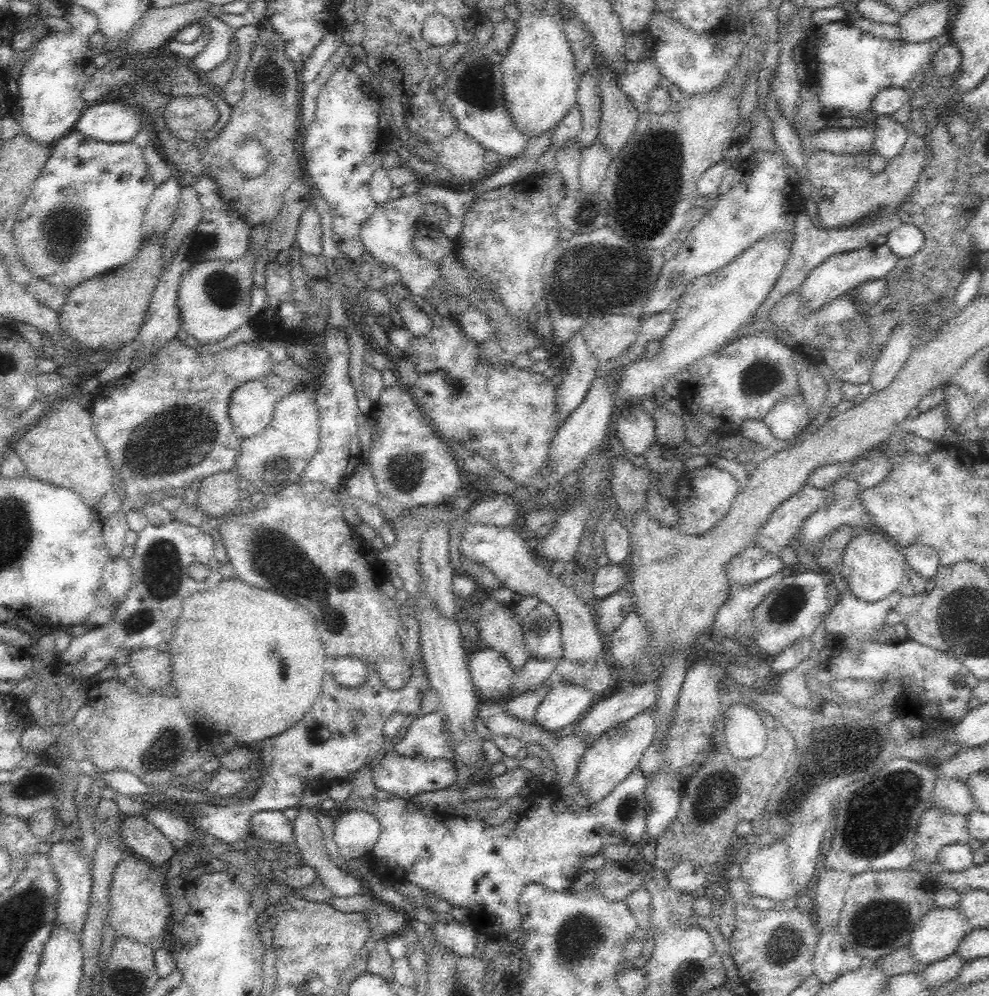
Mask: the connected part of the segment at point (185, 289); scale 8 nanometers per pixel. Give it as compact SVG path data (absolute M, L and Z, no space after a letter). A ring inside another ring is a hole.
M247 251L242 258L232 262L206 260L191 266L183 275L176 302L180 309L181 327L188 336L194 336L199 346L218 342L253 321L249 312L251 288L255 285L255 260L252 257Z

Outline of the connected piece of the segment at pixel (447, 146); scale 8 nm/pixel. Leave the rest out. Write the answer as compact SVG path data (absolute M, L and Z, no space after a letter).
M458 128L448 138L442 138L438 147L435 162L449 170L455 178L480 180L491 169L484 159L486 149Z

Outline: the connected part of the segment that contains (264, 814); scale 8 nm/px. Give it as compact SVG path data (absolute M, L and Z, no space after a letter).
M260 811L250 819L251 831L266 842L280 842L284 846L294 841L292 823L282 811Z

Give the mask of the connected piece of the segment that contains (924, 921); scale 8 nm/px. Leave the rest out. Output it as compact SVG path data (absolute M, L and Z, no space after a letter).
M935 906L914 926L908 942L910 953L922 964L930 964L956 953L956 948L972 929L957 906Z

